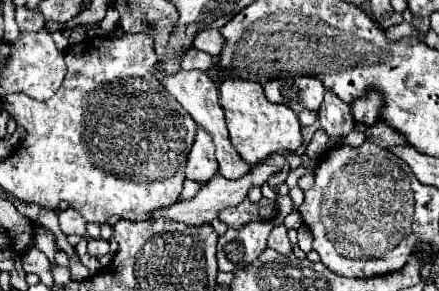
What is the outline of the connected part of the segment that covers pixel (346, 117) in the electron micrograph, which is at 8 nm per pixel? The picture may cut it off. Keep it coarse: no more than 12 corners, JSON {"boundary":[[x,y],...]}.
{"boundary":[[324,95],[316,121],[330,139],[356,127],[350,105]]}

